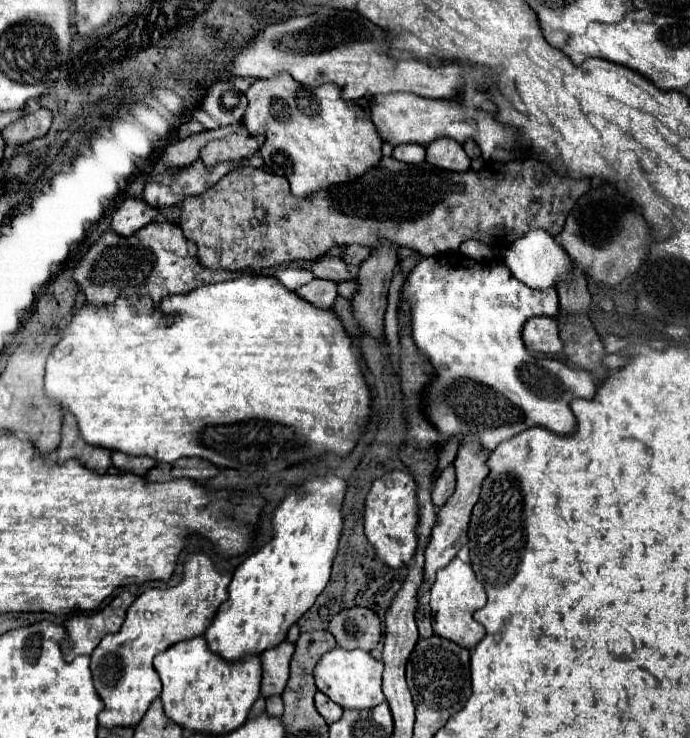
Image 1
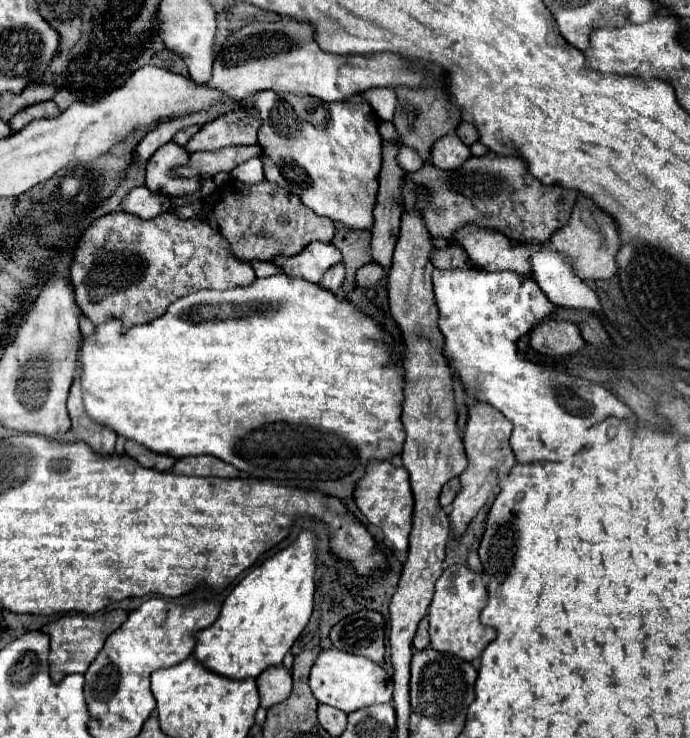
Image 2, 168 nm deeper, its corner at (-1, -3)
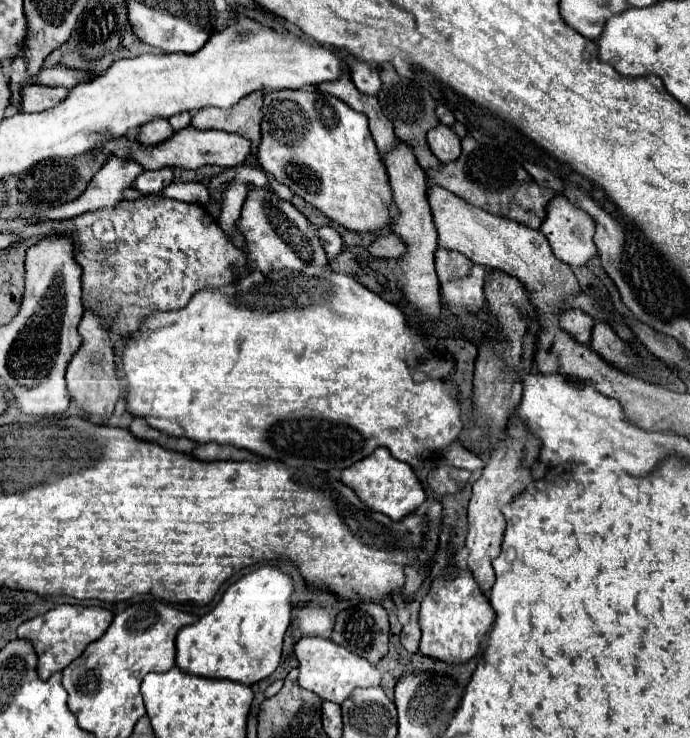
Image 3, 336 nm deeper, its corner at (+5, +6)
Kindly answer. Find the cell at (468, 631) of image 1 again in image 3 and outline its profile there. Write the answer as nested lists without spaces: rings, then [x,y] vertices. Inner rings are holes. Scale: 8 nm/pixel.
[[[468,568],[456,570],[456,578],[448,580],[440,576],[434,580],[430,592],[422,600],[418,616],[422,628],[420,652],[446,664],[464,664],[474,658],[480,652],[482,638],[490,632],[496,618],[488,598],[482,594]]]

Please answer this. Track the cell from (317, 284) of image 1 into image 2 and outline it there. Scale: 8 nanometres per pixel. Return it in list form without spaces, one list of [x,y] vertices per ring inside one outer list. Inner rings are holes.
[[[334,265],[332,269],[326,271],[324,279],[320,281],[320,287],[330,293],[336,293],[340,289],[342,281],[344,281],[344,265]]]

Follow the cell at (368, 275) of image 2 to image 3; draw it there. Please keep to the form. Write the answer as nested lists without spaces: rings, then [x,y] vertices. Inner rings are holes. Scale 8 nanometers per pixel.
[[[390,232],[388,236],[378,236],[370,244],[370,254],[380,258],[400,258],[404,252],[406,252],[406,244],[394,232]]]

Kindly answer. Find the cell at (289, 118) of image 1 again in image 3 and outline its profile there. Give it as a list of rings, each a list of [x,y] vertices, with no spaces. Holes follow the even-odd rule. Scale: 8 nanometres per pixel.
[[[318,90],[264,94],[258,162],[278,182],[302,196],[332,222],[352,232],[378,234],[398,216],[386,166],[368,130],[368,120],[342,100]]]

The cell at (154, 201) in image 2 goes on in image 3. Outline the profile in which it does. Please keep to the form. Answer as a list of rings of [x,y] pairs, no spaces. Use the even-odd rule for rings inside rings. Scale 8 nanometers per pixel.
[[[160,168],[160,170],[144,170],[136,182],[134,188],[142,194],[158,194],[162,188],[166,188],[172,182],[172,168]]]

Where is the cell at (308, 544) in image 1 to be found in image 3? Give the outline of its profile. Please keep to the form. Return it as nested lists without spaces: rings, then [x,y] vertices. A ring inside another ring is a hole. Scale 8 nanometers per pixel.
[[[262,566],[234,582],[204,618],[186,626],[176,636],[176,666],[194,676],[256,684],[280,664],[282,640],[290,624],[292,578],[276,566]]]

